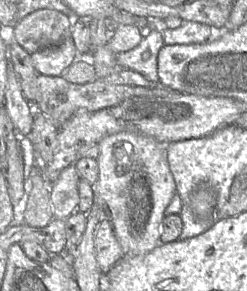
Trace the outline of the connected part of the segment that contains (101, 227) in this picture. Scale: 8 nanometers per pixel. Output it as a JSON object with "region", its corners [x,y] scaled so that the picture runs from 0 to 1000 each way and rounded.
{"region":[[[425,753],[389,784],[381,845],[389,893],[417,945],[506,880],[449,766]]]}

